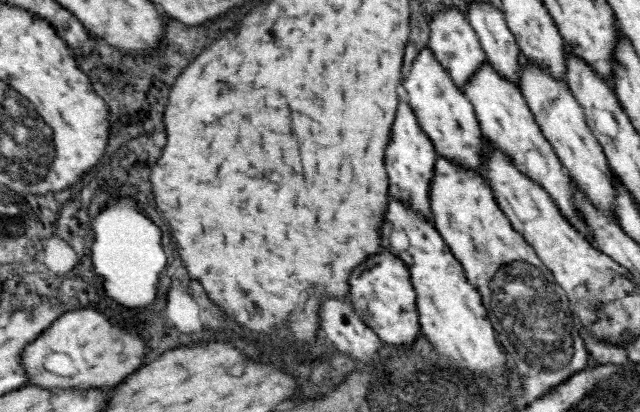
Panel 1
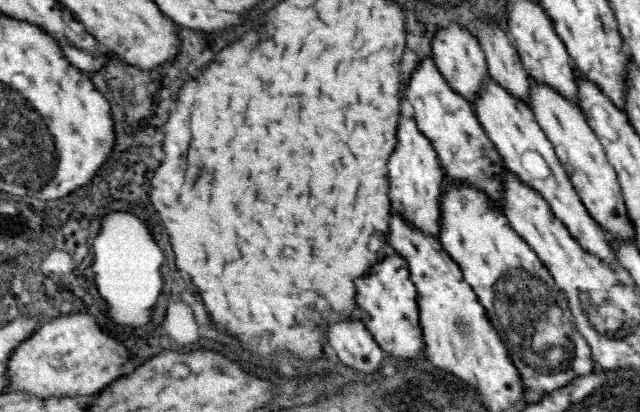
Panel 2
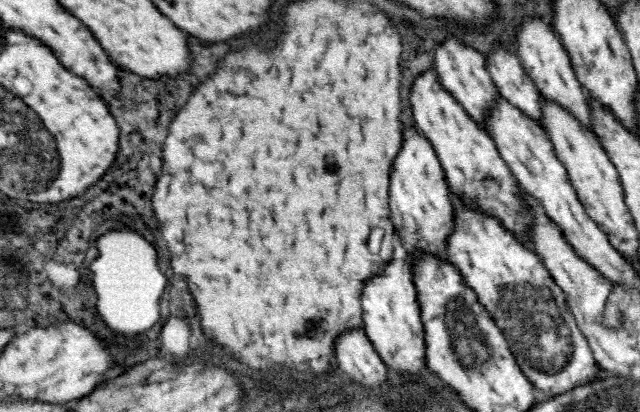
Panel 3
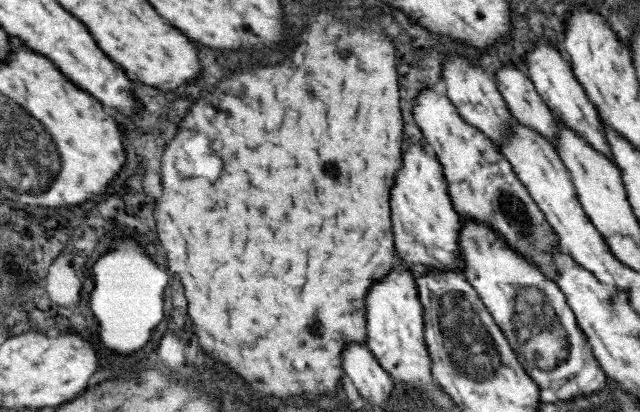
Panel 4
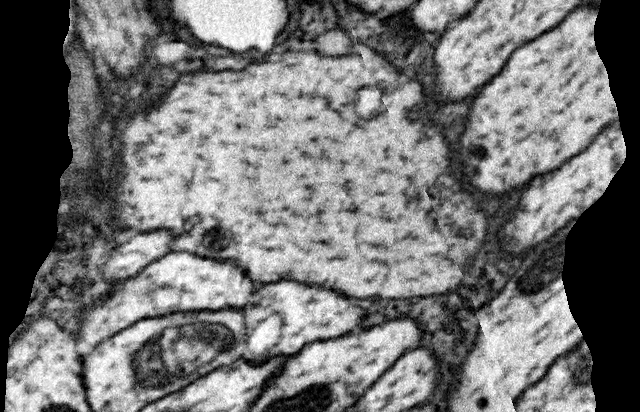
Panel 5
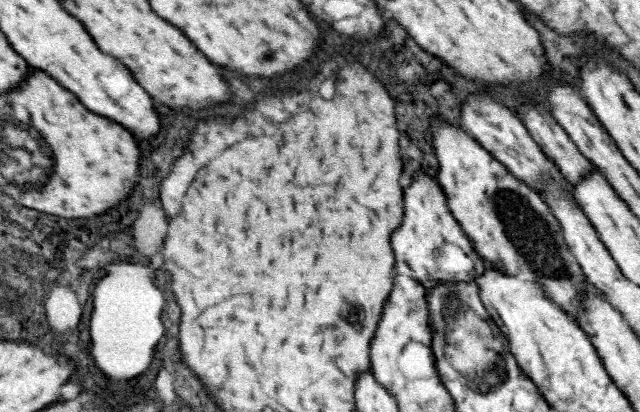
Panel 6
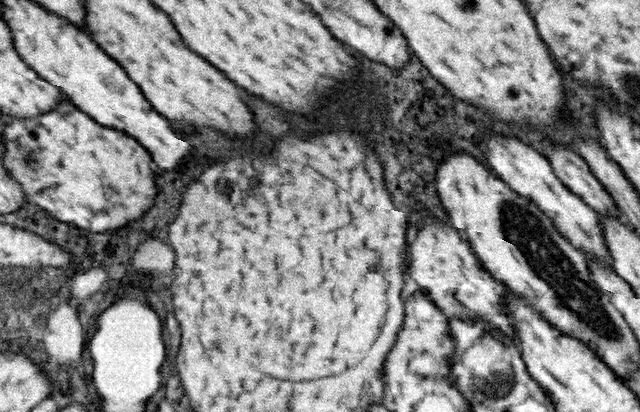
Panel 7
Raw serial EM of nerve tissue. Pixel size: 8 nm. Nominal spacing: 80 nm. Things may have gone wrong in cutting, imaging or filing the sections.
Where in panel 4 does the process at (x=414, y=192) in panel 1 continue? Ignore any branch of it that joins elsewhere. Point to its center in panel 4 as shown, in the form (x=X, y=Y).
(x=422, y=217)

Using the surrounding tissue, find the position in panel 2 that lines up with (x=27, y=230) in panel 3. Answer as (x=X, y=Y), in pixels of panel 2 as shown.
(x=27, y=230)

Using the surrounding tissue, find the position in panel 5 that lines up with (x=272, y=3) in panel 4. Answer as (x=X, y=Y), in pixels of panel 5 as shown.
(x=522, y=164)

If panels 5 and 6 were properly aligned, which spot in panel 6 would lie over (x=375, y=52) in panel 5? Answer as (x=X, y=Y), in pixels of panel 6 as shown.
(x=169, y=157)

